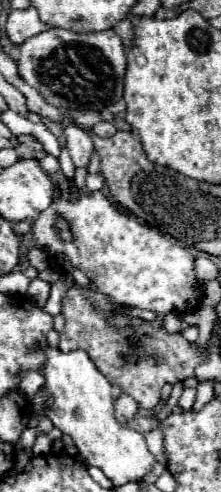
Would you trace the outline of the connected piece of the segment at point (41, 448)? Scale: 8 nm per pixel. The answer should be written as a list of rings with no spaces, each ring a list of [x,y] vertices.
[[[40,435],[40,437],[36,439],[34,447],[32,447],[32,453],[34,453],[34,455],[46,455],[46,453],[50,453],[50,447],[52,447],[50,437],[48,437],[48,435]]]

